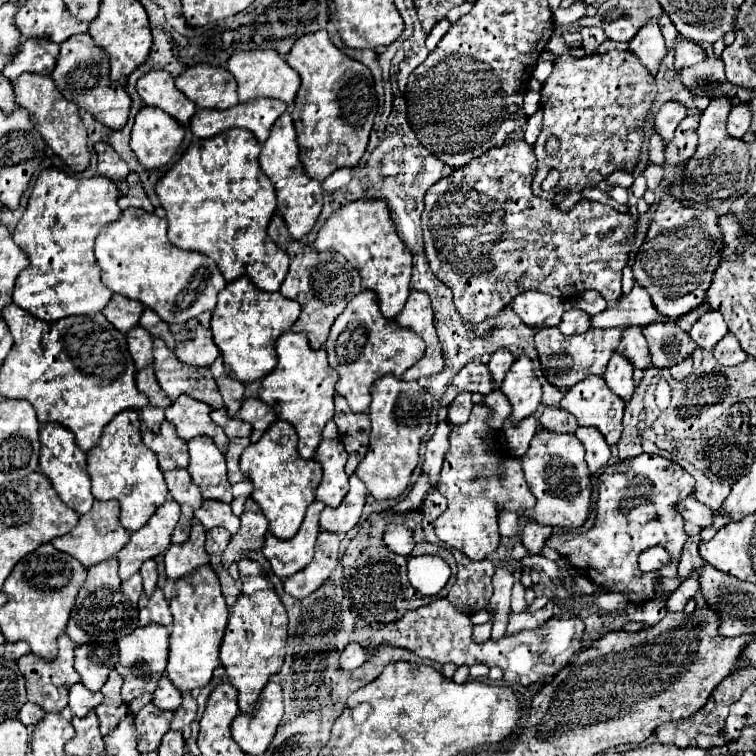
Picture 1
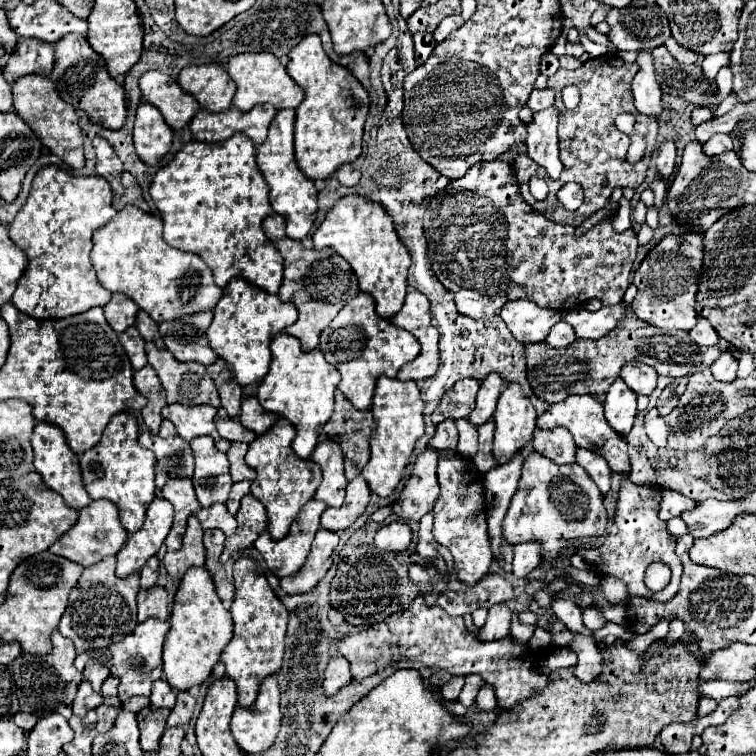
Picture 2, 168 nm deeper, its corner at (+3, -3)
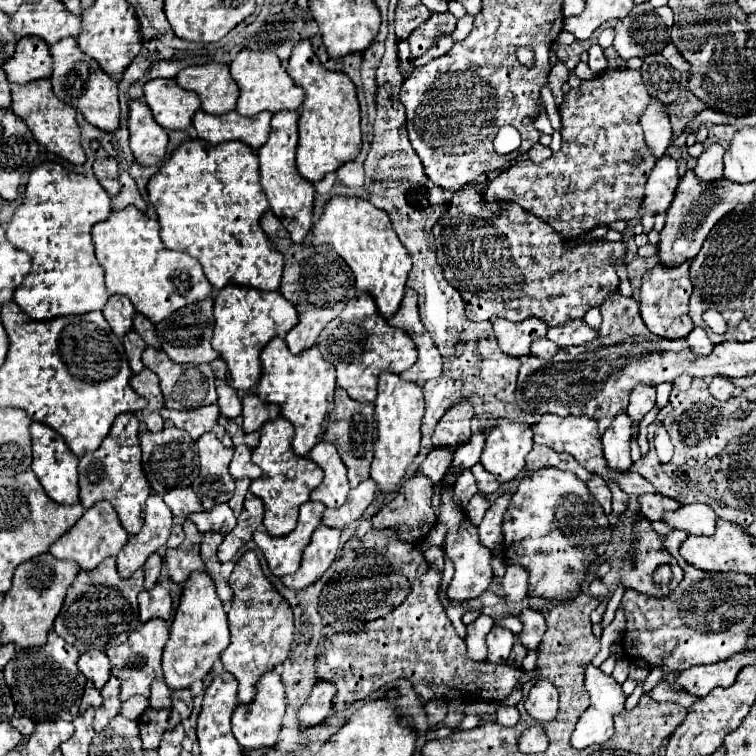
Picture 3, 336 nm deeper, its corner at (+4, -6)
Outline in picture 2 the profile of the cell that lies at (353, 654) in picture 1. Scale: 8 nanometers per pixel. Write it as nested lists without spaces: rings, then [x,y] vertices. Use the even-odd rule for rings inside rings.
[[[333,657],[329,659],[329,665],[325,669],[325,681],[323,681],[323,693],[327,697],[333,697],[341,687],[349,685],[351,681],[351,671],[349,663],[343,657]]]

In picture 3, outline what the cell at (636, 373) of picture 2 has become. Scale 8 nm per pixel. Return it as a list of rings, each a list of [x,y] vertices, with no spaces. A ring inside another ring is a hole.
[[[636,384],[630,392],[630,404],[626,408],[626,412],[632,418],[632,434],[636,432],[636,424],[640,424],[640,420],[644,418],[646,412],[650,412],[656,404],[656,388],[652,384]]]

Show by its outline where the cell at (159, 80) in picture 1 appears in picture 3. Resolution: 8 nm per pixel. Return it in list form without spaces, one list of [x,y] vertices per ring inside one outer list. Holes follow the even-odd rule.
[[[154,78],[144,84],[144,100],[150,106],[156,122],[166,130],[186,130],[192,124],[192,116],[200,110],[200,98],[176,84],[174,78]]]

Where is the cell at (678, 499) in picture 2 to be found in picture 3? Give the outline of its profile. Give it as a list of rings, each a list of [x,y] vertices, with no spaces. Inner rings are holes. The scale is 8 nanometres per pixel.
[[[644,494],[638,500],[640,500],[640,512],[644,512],[644,516],[648,520],[660,520],[664,516],[664,512],[680,508],[678,500],[672,500],[662,494]]]

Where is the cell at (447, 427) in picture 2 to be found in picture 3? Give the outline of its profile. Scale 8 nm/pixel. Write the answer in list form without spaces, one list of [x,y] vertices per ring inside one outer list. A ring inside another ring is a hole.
[[[432,448],[424,462],[420,464],[420,472],[426,474],[434,484],[438,484],[450,470],[454,452],[450,448]]]

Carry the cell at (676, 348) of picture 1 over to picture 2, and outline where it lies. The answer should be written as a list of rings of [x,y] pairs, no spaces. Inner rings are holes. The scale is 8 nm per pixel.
[[[633,309],[619,321],[618,326],[601,339],[577,339],[577,353],[553,353],[553,347],[541,343],[541,353],[525,353],[527,357],[527,377],[533,393],[545,403],[565,401],[569,395],[593,395],[601,403],[605,401],[607,385],[619,379],[621,369],[629,361],[651,365],[659,375],[683,377],[701,371],[705,365],[711,365],[721,353],[731,351],[733,347],[699,347],[689,341],[687,331],[665,333],[657,327],[644,325],[635,317]]]

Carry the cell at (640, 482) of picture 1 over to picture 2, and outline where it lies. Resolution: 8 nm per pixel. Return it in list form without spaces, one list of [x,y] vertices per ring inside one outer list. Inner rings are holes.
[[[623,477],[621,489],[619,489],[619,499],[617,499],[615,523],[613,523],[611,533],[607,535],[605,543],[597,549],[589,549],[589,551],[581,549],[577,553],[591,563],[591,569],[599,577],[615,577],[615,579],[621,579],[623,583],[627,583],[631,595],[649,597],[653,601],[669,601],[679,589],[679,579],[681,579],[681,573],[683,573],[683,565],[681,565],[679,557],[675,555],[675,537],[667,531],[665,521],[661,521],[657,517],[659,499],[661,499],[661,493],[657,489],[645,487],[645,485],[633,485],[629,481],[629,477]],[[655,561],[667,563],[673,571],[673,577],[671,577],[669,585],[659,593],[653,593],[643,583],[645,569]]]

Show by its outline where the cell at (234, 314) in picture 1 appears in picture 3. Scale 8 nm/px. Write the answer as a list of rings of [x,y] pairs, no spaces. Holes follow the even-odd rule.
[[[228,284],[214,298],[214,336],[212,348],[224,358],[230,372],[230,386],[236,390],[252,388],[262,376],[260,352],[276,336],[284,338],[298,322],[296,308],[280,292],[262,292],[248,286]]]

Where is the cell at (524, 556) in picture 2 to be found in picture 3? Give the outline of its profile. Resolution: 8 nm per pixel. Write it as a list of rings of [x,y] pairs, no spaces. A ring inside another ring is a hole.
[[[510,564],[504,578],[502,578],[502,586],[504,586],[504,598],[508,602],[518,602],[528,594],[528,572],[526,568],[522,568],[520,564]]]

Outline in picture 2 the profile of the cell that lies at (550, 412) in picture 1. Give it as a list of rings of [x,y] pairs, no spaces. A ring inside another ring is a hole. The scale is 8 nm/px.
[[[557,427],[553,431],[537,429],[533,435],[533,449],[557,465],[575,463],[577,447],[573,443],[571,433],[565,431],[565,427]]]

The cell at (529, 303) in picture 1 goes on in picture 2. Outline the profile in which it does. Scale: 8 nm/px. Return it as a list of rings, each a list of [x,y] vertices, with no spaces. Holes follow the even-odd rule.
[[[527,299],[509,301],[499,315],[513,333],[513,337],[517,341],[523,341],[523,345],[541,343],[547,337],[549,329],[557,321],[561,321],[561,311],[541,309],[539,305]]]

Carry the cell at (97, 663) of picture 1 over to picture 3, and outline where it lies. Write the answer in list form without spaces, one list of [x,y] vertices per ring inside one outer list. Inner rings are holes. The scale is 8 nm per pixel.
[[[92,650],[92,652],[86,652],[78,658],[78,668],[80,672],[94,682],[94,686],[100,690],[108,678],[110,678],[110,660],[104,652],[100,650]]]

